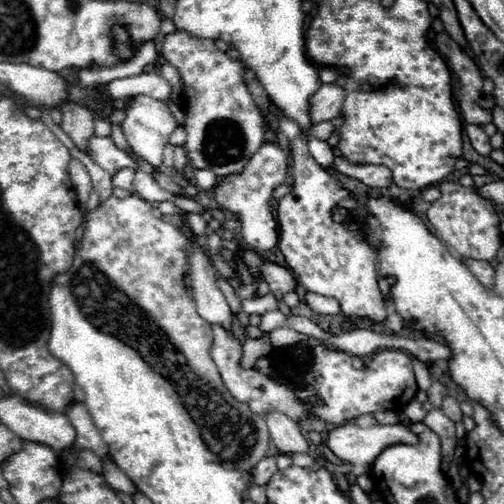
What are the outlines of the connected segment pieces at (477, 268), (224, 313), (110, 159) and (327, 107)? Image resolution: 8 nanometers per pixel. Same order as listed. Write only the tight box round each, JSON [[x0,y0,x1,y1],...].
[[464,259,494,287],[190,241,232,333],[88,135,138,175],[308,83,344,125]]

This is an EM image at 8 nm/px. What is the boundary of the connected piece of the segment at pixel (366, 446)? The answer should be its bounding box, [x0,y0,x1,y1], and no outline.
[328,421,420,471]

